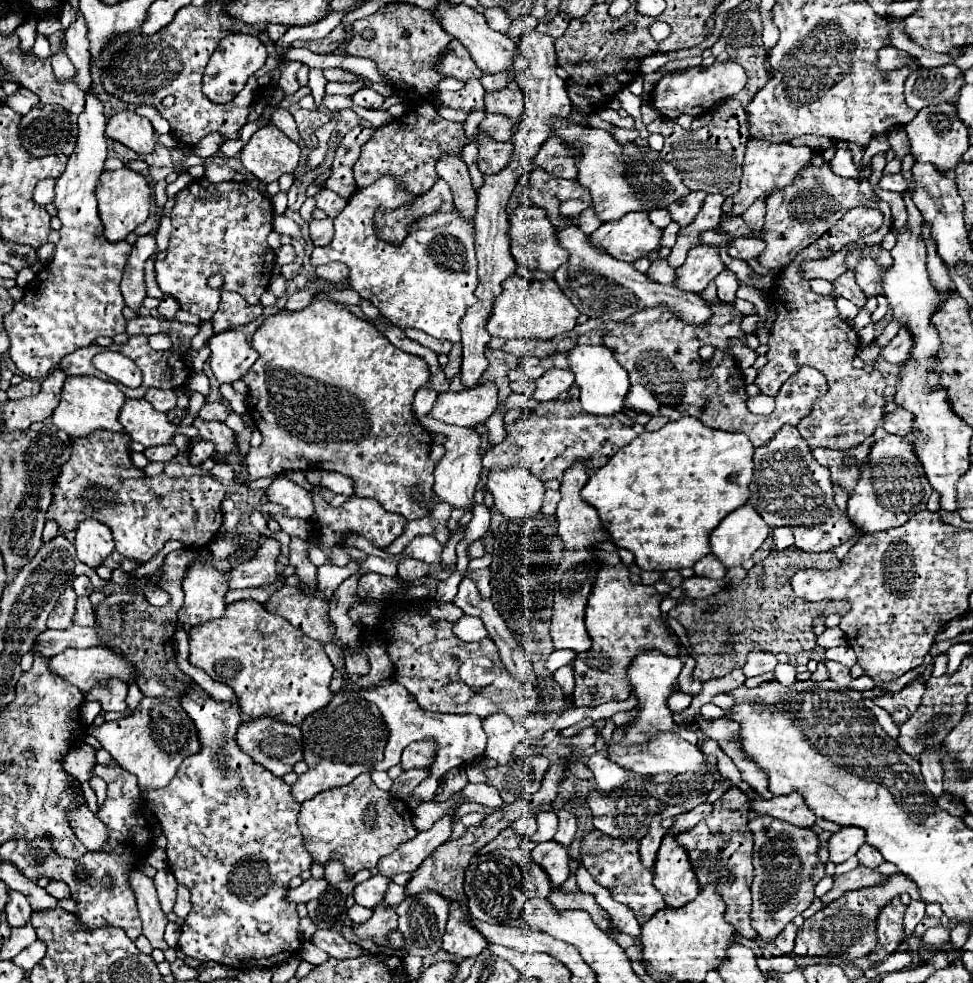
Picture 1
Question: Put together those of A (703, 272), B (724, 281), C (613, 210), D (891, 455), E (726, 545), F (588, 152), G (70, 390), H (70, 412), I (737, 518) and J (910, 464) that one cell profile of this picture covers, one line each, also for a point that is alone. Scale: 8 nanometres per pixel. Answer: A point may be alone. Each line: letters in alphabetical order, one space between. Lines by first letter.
A
B
C F
D J
E I
G H

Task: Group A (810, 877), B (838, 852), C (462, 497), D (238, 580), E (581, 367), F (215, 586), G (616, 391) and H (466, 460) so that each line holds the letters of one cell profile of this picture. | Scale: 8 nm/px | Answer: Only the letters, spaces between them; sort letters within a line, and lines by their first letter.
A
B
C H
D
E G
F

